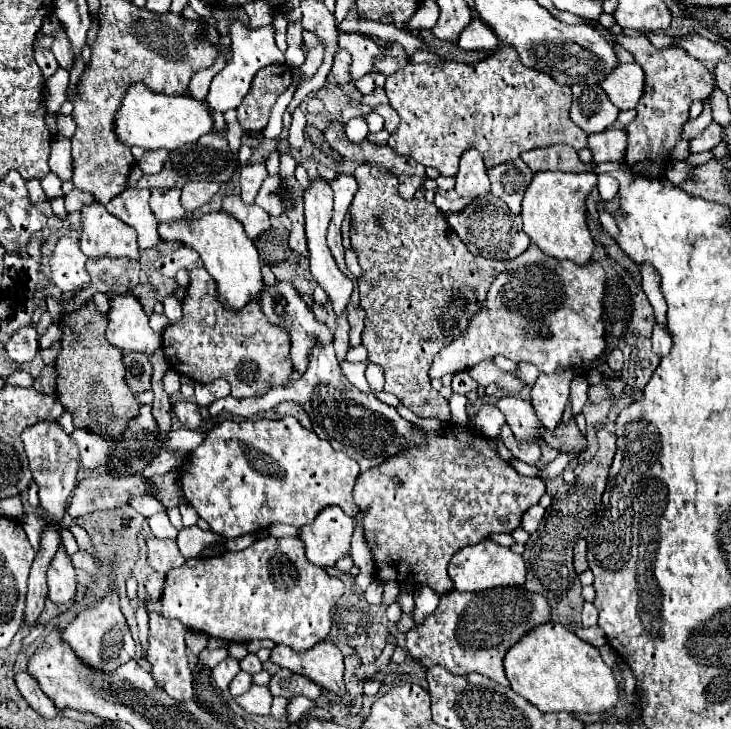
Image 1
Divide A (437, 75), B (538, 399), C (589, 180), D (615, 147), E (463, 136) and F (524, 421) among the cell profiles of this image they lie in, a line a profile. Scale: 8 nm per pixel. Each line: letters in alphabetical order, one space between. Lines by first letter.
A E
B
C
D
F

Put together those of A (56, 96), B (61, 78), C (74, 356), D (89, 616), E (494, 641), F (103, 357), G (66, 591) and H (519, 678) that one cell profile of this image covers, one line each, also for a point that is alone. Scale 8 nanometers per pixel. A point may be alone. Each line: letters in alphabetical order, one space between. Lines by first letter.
A B
C F
D
E
G
H

